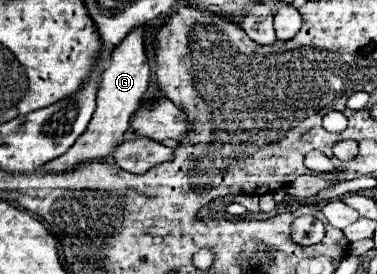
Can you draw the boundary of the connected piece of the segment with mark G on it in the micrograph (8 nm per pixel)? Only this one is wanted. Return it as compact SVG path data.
M138 27L132 33L128 33L126 39L114 49L114 53L110 57L110 65L100 77L98 107L88 125L88 133L84 133L84 137L80 137L80 141L76 141L76 145L72 145L72 149L64 157L58 157L56 161L44 165L44 171L66 173L66 171L76 169L76 165L106 159L124 141L124 133L130 127L130 119L132 119L134 111L138 109L138 105L148 89L148 79L150 79L150 67L148 67L142 39L144 39L144 27Z

